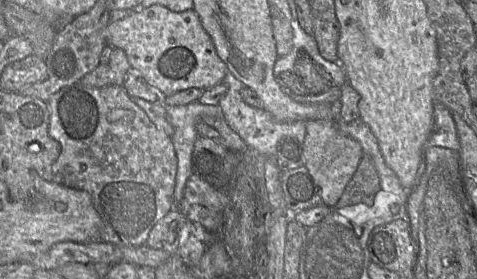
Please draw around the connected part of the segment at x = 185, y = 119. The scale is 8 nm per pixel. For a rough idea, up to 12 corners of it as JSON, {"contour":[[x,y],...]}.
{"contour":[[194,101],[165,106],[177,172],[173,207],[193,174],[200,116],[224,118],[220,106]]}

